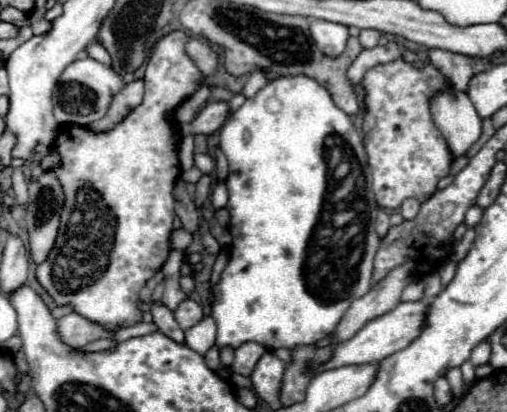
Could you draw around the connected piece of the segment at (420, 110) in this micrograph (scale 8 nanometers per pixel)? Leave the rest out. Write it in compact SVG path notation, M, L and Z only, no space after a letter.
M400 57L396 61L372 67L364 75L362 87L366 91L366 97L364 97L366 111L364 111L362 131L364 131L364 147L368 153L368 167L374 177L372 189L376 195L376 203L382 209L398 209L400 203L408 197L414 197L418 201L430 199L438 189L438 181L442 177L450 175L450 167L454 161L454 157L448 149L448 143L446 143L446 139L442 139L442 133L434 125L432 113L430 113L430 101L436 95L448 91L450 81L428 59L424 61L422 67L414 67L404 57Z

